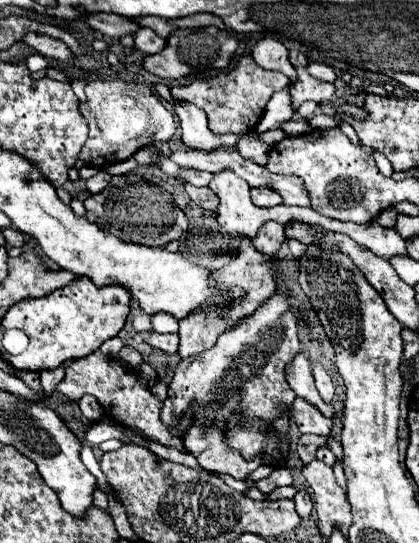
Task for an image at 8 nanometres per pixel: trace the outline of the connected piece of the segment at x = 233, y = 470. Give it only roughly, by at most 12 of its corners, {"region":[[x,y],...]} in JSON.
{"region":[[282,294],[180,360],[160,412],[190,412],[182,448],[208,472],[248,480],[226,424],[266,432],[296,398],[284,370],[298,318]]}

